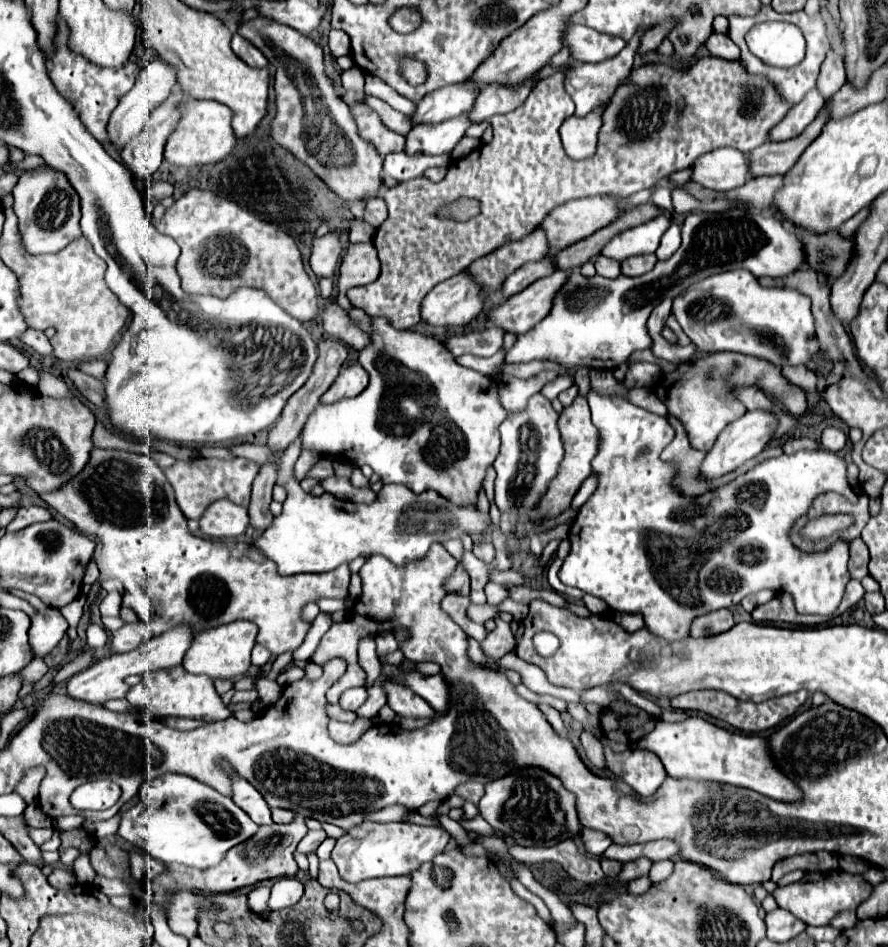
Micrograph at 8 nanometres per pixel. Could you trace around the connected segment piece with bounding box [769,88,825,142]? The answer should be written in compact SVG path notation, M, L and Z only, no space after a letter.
M811 90L803 102L795 104L787 116L777 124L773 126L773 130L769 130L769 140L773 142L785 142L785 140L791 140L795 136L799 136L807 124L811 124L815 120L815 116L819 114L819 110L823 108L825 100L823 96L815 90Z

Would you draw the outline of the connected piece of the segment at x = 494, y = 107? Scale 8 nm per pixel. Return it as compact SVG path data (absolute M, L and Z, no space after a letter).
M527 80L513 88L501 88L495 84L481 88L473 108L469 110L469 120L481 122L481 120L489 120L495 114L507 114L507 112L519 108L525 102L527 94L531 92L531 86L533 86L533 82Z

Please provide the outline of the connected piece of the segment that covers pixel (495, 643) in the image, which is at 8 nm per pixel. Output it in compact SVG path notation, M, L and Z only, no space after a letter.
M495 614L495 624L497 628L493 632L488 633L487 637L481 642L481 650L489 656L489 658L503 658L507 652L513 650L515 640L513 640L513 633L510 624L503 622L497 614Z

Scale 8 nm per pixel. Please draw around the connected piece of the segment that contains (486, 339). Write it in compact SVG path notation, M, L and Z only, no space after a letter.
M487 326L481 332L471 332L465 336L455 336L445 342L453 356L473 354L473 356L493 356L503 344L503 332L495 326Z

